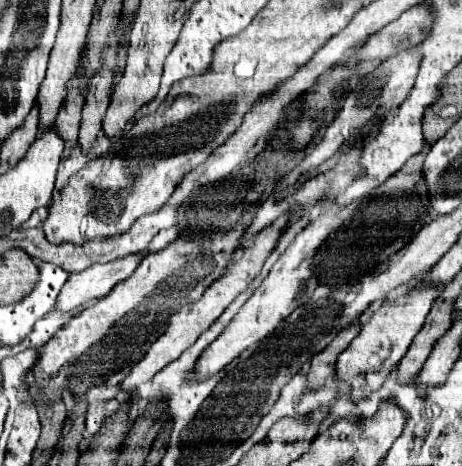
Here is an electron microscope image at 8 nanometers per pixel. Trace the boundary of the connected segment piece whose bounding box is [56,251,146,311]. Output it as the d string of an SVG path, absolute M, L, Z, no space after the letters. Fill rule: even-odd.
M138 251L136 255L126 255L108 263L94 263L80 273L72 273L58 295L56 309L70 311L84 305L86 301L106 297L116 283L132 275L132 271L144 259L144 253L146 251Z

